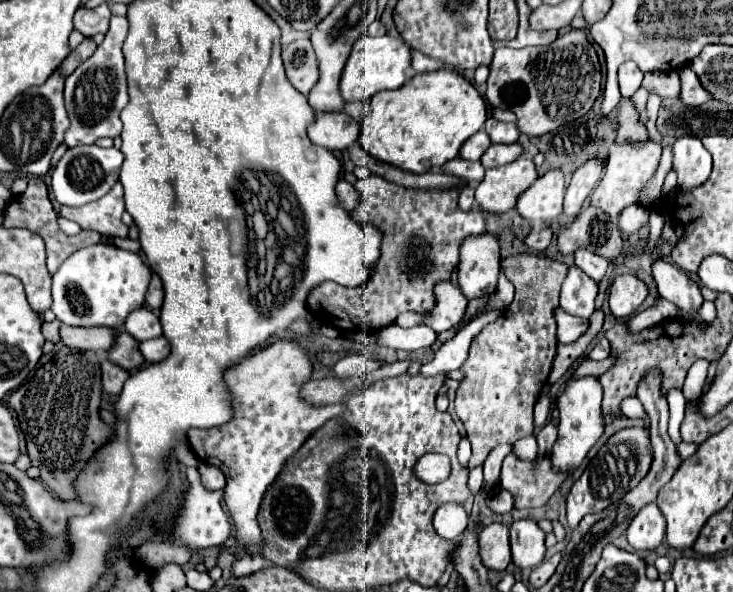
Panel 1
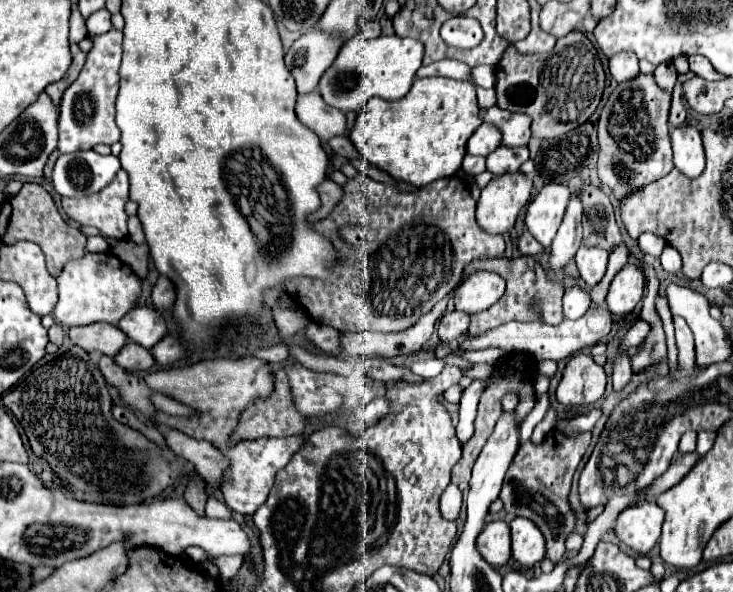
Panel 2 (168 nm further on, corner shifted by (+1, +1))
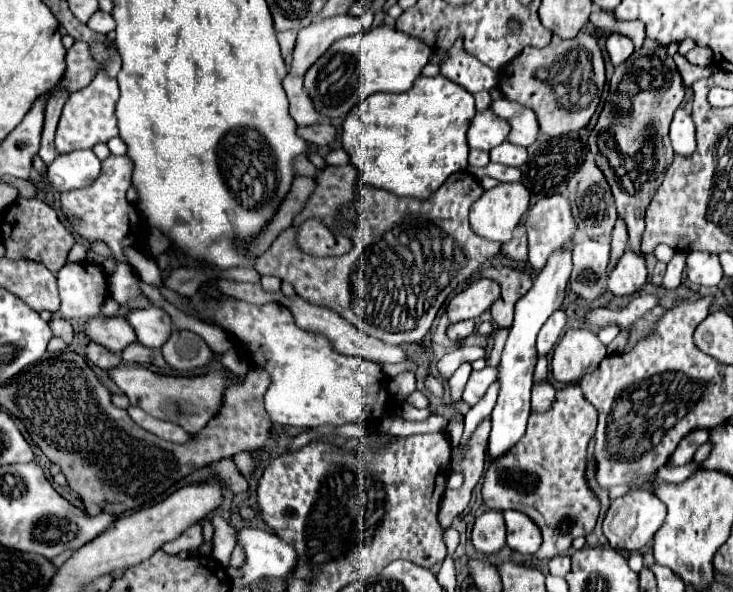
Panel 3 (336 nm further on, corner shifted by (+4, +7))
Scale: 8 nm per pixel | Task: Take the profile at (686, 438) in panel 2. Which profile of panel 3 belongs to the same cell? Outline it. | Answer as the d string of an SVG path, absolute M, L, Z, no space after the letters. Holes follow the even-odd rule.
M695 429L693 433L689 433L681 445L675 449L675 453L671 455L669 463L671 465L685 465L685 463L691 463L693 461L693 455L695 451L709 439L709 431L707 429Z

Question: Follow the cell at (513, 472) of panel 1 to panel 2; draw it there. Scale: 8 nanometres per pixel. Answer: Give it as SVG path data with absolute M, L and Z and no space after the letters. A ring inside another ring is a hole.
M552 429L540 445L532 445L530 441L524 443L522 447L518 447L518 451L516 451L516 455L514 455L514 459L508 467L504 487L502 487L502 493L500 493L500 499L504 501L506 513L520 515L520 517L526 517L526 519L534 521L538 525L538 529L544 533L546 553L548 553L548 557L554 565L562 561L562 555L566 551L564 549L564 537L574 529L574 519L576 517L568 507L568 493L570 493L570 485L572 485L572 475L574 475L580 459L584 457L588 445L590 445L590 433L580 433L580 435L570 437L570 435L566 435L558 429Z

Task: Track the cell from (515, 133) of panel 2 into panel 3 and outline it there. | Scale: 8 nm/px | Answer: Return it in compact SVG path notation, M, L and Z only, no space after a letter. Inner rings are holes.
M493 101L491 109L503 117L505 121L509 121L511 125L511 133L509 133L509 141L517 143L521 147L529 147L531 143L535 143L537 133L539 133L539 125L537 125L537 117L531 109L517 105L513 101Z

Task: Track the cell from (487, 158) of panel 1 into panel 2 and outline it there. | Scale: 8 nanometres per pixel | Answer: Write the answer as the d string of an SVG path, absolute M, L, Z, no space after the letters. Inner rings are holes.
M500 145L496 151L492 151L486 157L486 169L492 175L502 175L502 173L512 173L518 171L520 165L528 159L528 147L504 147Z

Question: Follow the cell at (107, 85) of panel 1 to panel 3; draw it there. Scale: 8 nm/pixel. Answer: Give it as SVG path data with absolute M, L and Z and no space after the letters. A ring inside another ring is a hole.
M93 43L91 51L93 51L95 59L101 63L101 69L99 69L97 77L91 81L91 85L73 93L63 107L57 135L55 135L55 147L59 153L71 153L77 149L93 149L97 143L107 143L109 139L119 135L117 117L115 117L115 103L119 99L119 85L115 79L111 79L105 73L105 67L107 67L113 51L101 43Z

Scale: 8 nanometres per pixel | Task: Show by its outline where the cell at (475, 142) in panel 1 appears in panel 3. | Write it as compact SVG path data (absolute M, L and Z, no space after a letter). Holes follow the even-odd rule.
M491 107L477 111L471 127L467 131L467 141L471 149L483 149L491 151L493 147L501 145L509 135L509 123L501 117L497 117Z

